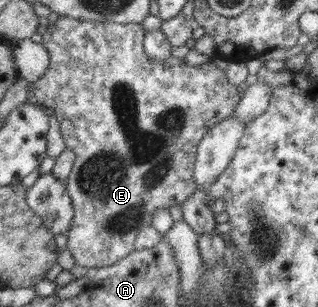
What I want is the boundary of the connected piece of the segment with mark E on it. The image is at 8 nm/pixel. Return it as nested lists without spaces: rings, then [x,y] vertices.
[[[60,16],[56,22],[47,25],[47,31],[42,35],[43,46],[48,50],[50,66],[43,77],[31,84],[30,97],[39,106],[45,106],[53,110],[56,120],[59,122],[61,133],[65,142],[65,148],[75,151],[75,164],[71,174],[65,180],[67,194],[72,201],[73,219],[66,232],[67,249],[71,251],[77,266],[85,266],[90,271],[111,266],[125,258],[127,254],[135,251],[135,238],[138,232],[147,225],[151,225],[153,213],[157,208],[169,210],[175,205],[181,205],[192,195],[196,194],[196,184],[193,178],[196,152],[199,142],[206,136],[206,133],[220,124],[223,120],[231,117],[237,107],[242,93],[237,87],[228,82],[226,72],[220,70],[214,63],[204,63],[202,66],[188,66],[183,59],[176,59],[171,56],[166,62],[150,60],[144,52],[141,42],[142,28],[140,24],[115,22],[83,22]]]

